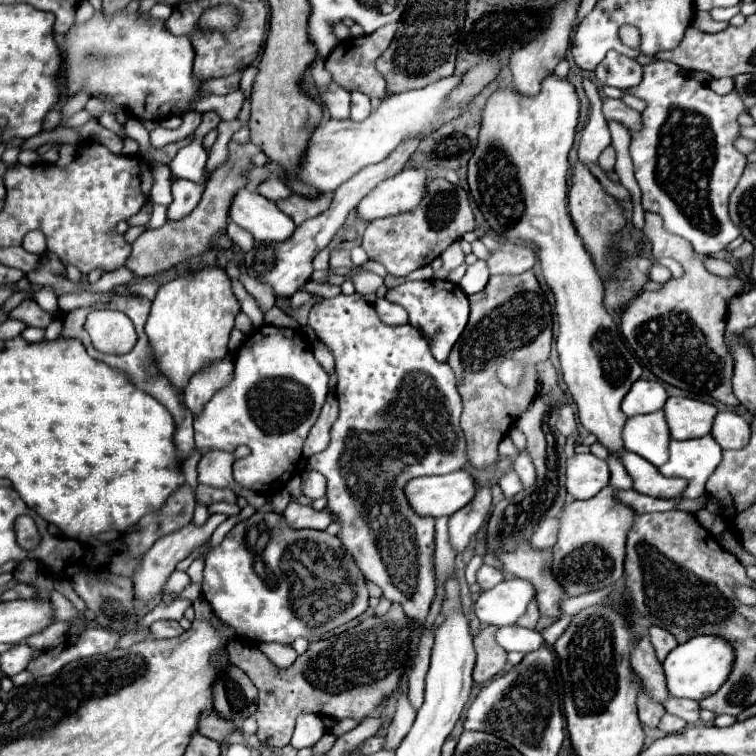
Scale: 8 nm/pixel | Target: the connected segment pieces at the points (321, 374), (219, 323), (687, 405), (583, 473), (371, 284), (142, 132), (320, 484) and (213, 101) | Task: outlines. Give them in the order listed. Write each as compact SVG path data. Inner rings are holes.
M262 325L254 333L250 333L240 345L234 369L234 381L220 393L216 393L210 403L194 417L194 439L200 453L208 449L236 451L236 447L246 445L250 453L234 461L234 481L240 487L252 489L260 495L272 495L280 487L288 483L294 475L298 461L302 457L302 445L308 437L308 431L318 419L318 413L328 395L328 373L314 359L312 345L306 337L296 329L282 329L272 325Z
M204 267L192 275L180 275L168 281L152 301L152 311L146 321L146 335L150 337L156 367L174 387L184 389L196 369L226 355L228 337L238 313L240 301L232 291L230 277L220 267Z
M668 397L664 405L670 435L678 441L708 435L716 413L718 409L714 405L690 397Z
M584 453L568 459L566 467L566 489L574 499L588 499L604 489L610 481L606 461Z
M364 269L356 271L354 275L350 275L350 279L352 279L354 287L356 287L356 293L360 293L360 295L376 293L376 291L378 291L378 287L380 287L380 285L382 285L382 281L384 281L382 277L374 275L374 273L370 273L370 271L364 271Z
M128 119L126 121L126 135L136 139L142 147L150 147L150 141L148 141L148 131L140 125L138 119Z
M308 469L304 473L304 481L302 481L302 491L306 497L310 499L318 499L318 497L324 497L326 495L326 489L328 489L328 481L324 475L320 475L318 471L314 469Z
M240 89L224 96L210 95L204 97L202 103L198 103L198 111L200 113L216 111L224 121L232 121L241 110L244 100L245 95Z

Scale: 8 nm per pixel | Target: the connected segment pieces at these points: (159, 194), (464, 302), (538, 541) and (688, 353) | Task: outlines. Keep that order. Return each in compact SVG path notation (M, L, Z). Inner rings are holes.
M154 163L154 173L156 173L156 183L152 187L152 195L150 195L150 203L152 205L170 205L172 203L172 193L170 193L170 169L168 165L158 165Z
M428 279L428 281L412 281L412 283L402 283L394 289L390 289L386 293L388 301L402 305L408 311L408 323L412 327L416 327L424 339L428 341L432 355L438 361L446 361L452 345L456 343L456 339L460 337L460 333L464 331L466 323L468 323L468 297L466 293L460 289L460 285L450 283L450 281L442 281L442 279Z
M546 519L536 529L536 535L532 537L532 547L538 551L552 549L552 545L556 543L556 531L558 531L558 519Z
M646 213L644 235L652 243L654 257L672 257L672 259L680 261L680 265L684 269L684 275L680 279L670 279L668 283L664 283L664 287L660 291L638 293L622 311L622 321L620 321L622 335L626 337L626 341L630 343L630 347L634 349L638 359L642 361L642 365L648 365L650 371L660 381L666 381L674 387L680 387L680 389L684 389L684 391L688 391L696 397L708 397L708 399L718 401L722 405L736 407L738 401L732 393L732 359L726 353L722 335L724 335L724 327L726 327L724 317L726 317L726 311L728 311L728 301L734 295L742 293L744 281L738 279L738 277L722 279L718 275L712 275L704 265L708 257L706 255L696 255L696 251L692 249L692 245L686 239L668 233L664 229L664 221L656 213Z

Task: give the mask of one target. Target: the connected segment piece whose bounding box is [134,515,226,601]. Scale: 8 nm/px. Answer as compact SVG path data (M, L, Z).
M210 515L210 517L206 519L206 523L200 525L200 527L194 525L194 523L188 523L188 525L184 525L180 531L174 531L172 535L164 535L162 539L158 539L158 541L150 547L150 551L142 557L142 565L138 567L138 571L136 571L136 575L134 575L136 599L150 601L150 599L154 599L156 595L160 595L160 593L162 593L162 587L164 587L164 583L166 583L166 579L168 579L170 573L176 569L176 565L178 565L182 559L186 559L194 549L198 549L200 545L204 545L204 543L212 537L214 529L216 529L222 521L226 521L226 515Z

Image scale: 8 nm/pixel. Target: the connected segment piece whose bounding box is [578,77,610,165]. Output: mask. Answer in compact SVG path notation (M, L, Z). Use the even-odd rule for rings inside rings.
M582 77L582 87L586 91L586 97L592 103L592 115L590 115L590 121L580 139L578 161L582 161L584 165L588 165L588 163L598 165L600 153L610 145L610 131L608 131L606 119L602 115L602 99L600 99L596 85L590 81L590 77Z

